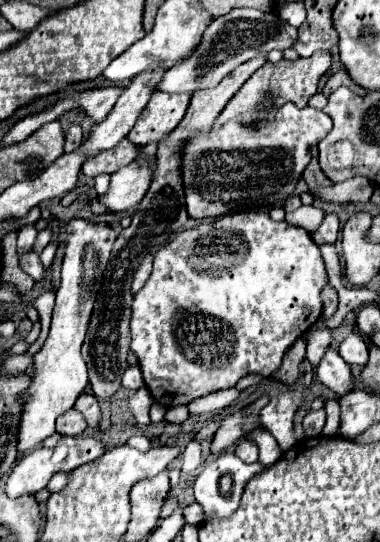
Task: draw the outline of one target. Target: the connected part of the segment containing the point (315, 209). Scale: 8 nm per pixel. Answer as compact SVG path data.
M300 206L298 210L294 212L288 212L286 214L286 222L292 224L292 226L300 226L308 232L314 232L320 224L322 224L322 218L324 218L324 210L320 206Z

